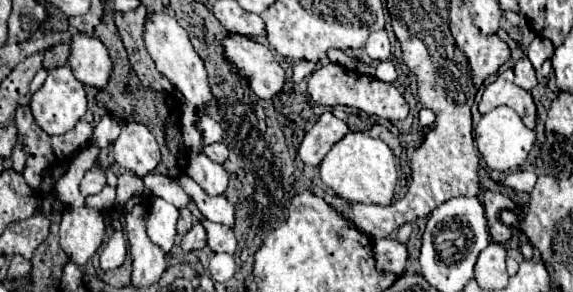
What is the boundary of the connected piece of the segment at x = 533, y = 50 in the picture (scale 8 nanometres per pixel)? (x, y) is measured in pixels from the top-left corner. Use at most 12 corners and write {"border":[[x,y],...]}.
{"border":[[535,36],[527,48],[527,58],[533,68],[553,56],[553,42]]}

